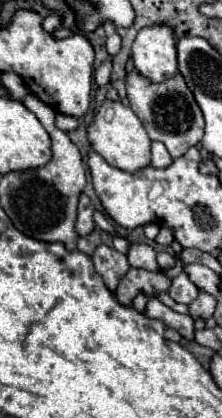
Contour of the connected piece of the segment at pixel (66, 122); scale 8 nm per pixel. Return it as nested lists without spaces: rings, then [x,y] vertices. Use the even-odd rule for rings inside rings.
[[[57,114],[55,124],[57,124],[57,128],[63,130],[63,132],[71,132],[71,130],[75,130],[75,128],[79,126],[79,122],[77,122],[75,118],[71,118],[71,116],[61,116],[61,114]]]

